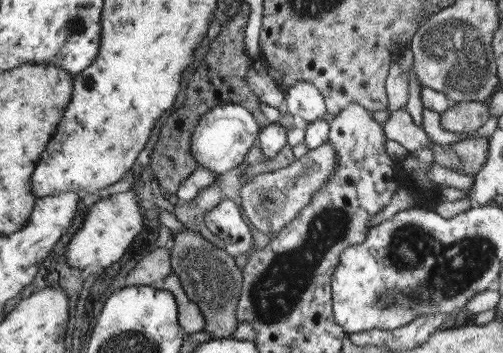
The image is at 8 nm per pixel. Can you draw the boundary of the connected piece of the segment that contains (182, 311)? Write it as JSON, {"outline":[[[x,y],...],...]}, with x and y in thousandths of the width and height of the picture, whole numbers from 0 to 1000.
{"outline":[[[342,776],[342,782],[330,782],[314,810],[318,810],[322,822],[338,822],[338,827],[346,833],[350,861],[354,861],[354,918],[366,929],[366,941],[378,941],[378,946],[402,941],[406,924],[410,924],[410,907],[406,907],[406,895],[398,890],[394,861],[386,861],[386,856],[370,839],[370,827],[366,827],[354,782],[346,782],[346,776]]]}

